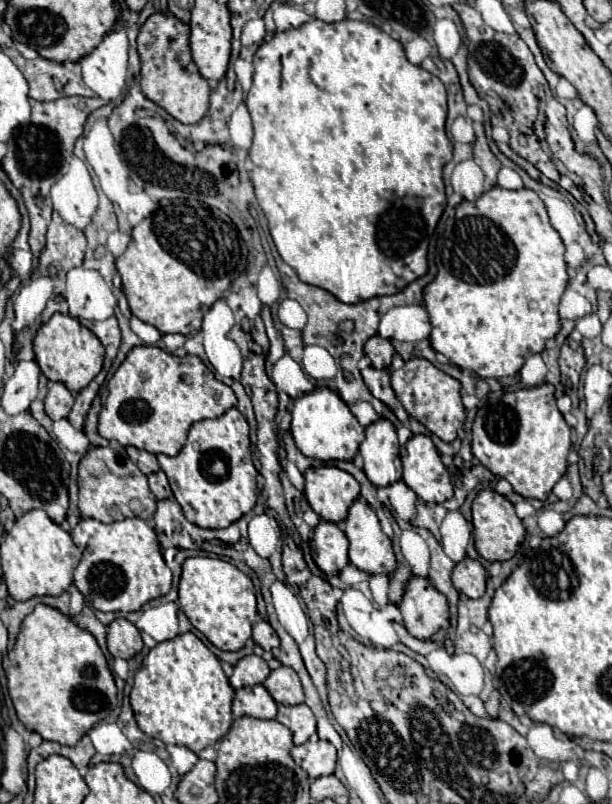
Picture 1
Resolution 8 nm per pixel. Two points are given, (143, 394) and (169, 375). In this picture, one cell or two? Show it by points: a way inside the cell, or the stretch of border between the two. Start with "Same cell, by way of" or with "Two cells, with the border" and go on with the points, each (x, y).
Same cell, by way of (155, 386)

